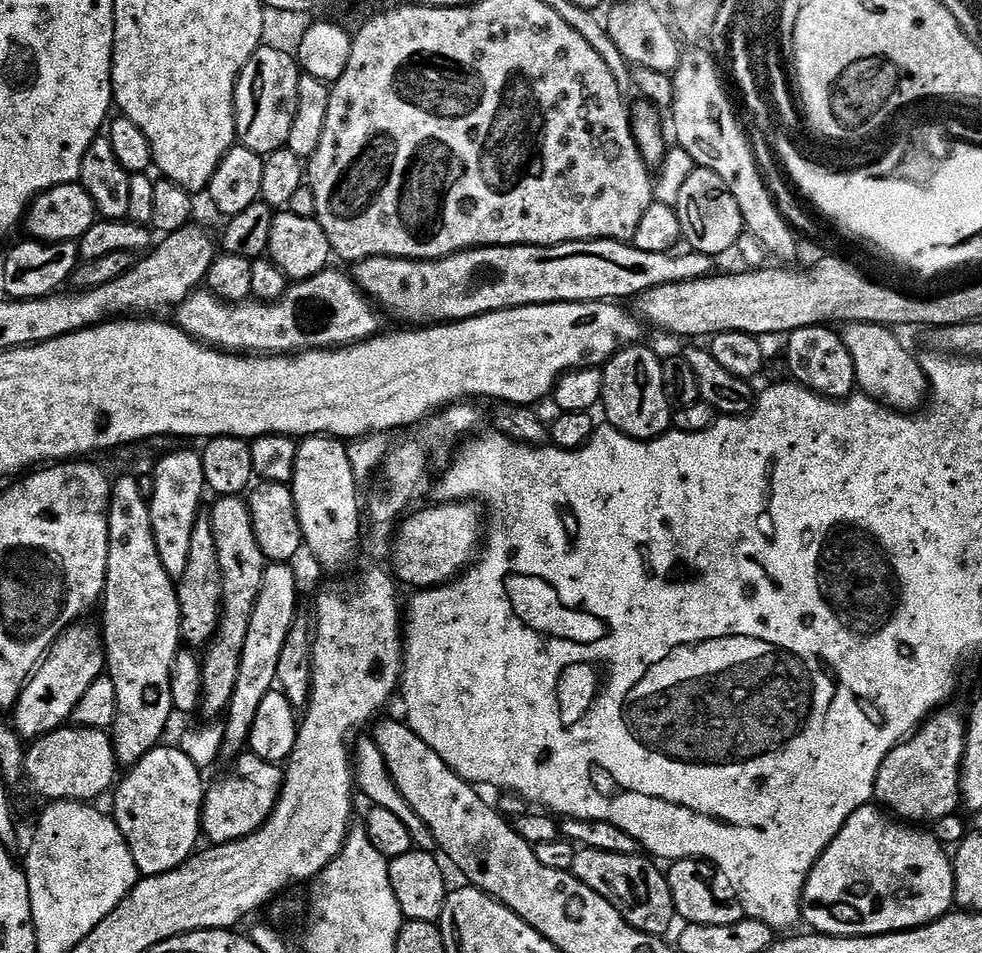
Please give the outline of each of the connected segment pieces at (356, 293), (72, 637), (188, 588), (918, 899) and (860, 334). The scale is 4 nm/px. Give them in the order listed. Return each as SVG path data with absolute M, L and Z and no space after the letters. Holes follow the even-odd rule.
M325 270L309 280L293 283L281 300L275 302L245 302L230 304L219 300L212 291L197 290L180 303L175 309L175 323L183 328L189 336L227 350L233 354L295 354L314 348L339 348L349 344L359 344L361 340L370 340L381 331L380 320L376 317L377 309L373 301L362 291L359 284L347 271L332 272ZM308 304L324 304L324 320L308 328Z
M76 622L61 631L20 694L14 709L14 728L25 741L35 741L71 721L78 702L82 702L82 694L90 690L98 677L105 675L106 652L101 635L82 623Z
M204 508L197 513L194 533L190 542L190 561L187 563L186 574L179 579L177 585L181 635L191 647L205 647L215 637L222 612L222 589L219 582L220 567L213 536L212 513L209 509Z
M875 803L854 810L808 875L803 923L822 936L886 936L889 932L923 928L953 911L953 857L944 853L930 833L916 828L893 818Z
M845 323L842 328L842 339L846 350L850 350L859 387L887 407L908 414L913 411L911 408L919 409L924 404L924 395L929 395L930 387L919 359L904 349L895 334L891 327L880 324Z

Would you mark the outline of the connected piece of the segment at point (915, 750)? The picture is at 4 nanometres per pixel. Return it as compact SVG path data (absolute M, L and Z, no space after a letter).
M933 715L927 723L917 728L907 740L900 743L894 750L890 750L890 754L884 759L878 772L875 799L889 813L899 817L901 821L940 820L943 816L950 815L956 807L958 809L961 807L966 728L963 723L961 725L955 724L950 717L940 715Z

